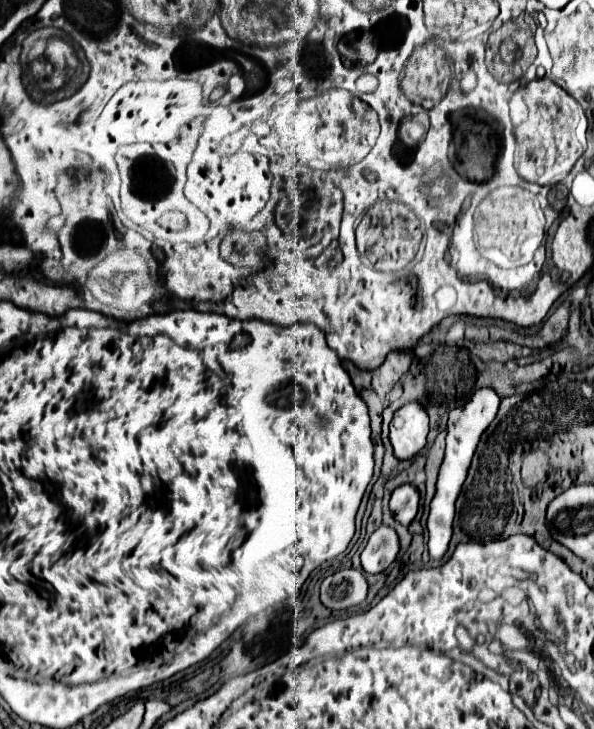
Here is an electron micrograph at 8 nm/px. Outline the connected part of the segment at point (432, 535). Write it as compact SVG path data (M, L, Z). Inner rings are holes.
M479 388L471 400L465 406L453 408L449 412L449 426L447 426L447 450L445 450L445 460L439 470L439 480L437 480L437 492L431 502L431 512L427 520L429 528L429 556L431 560L441 560L449 548L449 540L453 534L453 516L455 516L455 500L461 494L461 486L467 478L467 470L471 466L475 448L479 444L481 434L487 430L487 426L495 420L495 414L499 410L501 398L493 388Z

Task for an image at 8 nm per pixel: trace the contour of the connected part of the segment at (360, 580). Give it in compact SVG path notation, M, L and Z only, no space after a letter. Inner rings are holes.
M345 568L327 576L321 584L321 602L331 610L345 610L367 598L367 580L359 570Z

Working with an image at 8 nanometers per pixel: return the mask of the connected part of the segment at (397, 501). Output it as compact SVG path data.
M403 484L399 488L395 488L395 492L391 494L391 512L395 516L397 522L401 522L403 526L409 526L411 520L415 518L417 510L419 510L419 492L413 484Z

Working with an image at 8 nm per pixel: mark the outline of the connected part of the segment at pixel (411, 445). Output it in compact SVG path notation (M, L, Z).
M407 402L391 420L391 444L399 460L409 460L423 450L429 434L429 414L423 402Z

